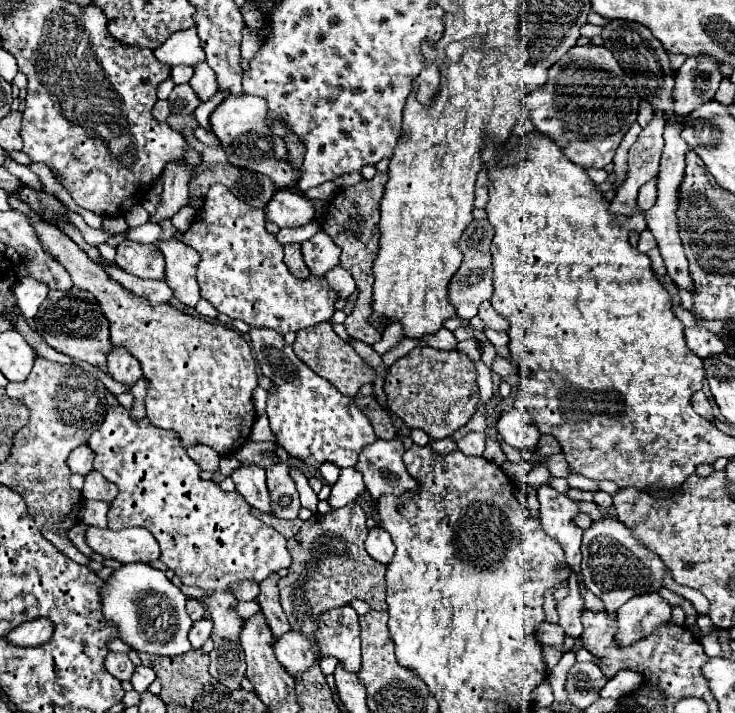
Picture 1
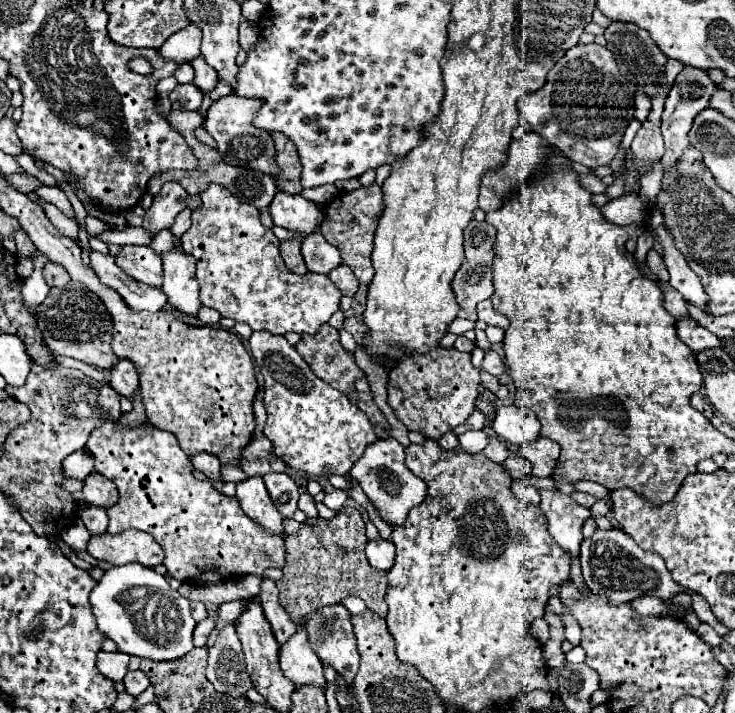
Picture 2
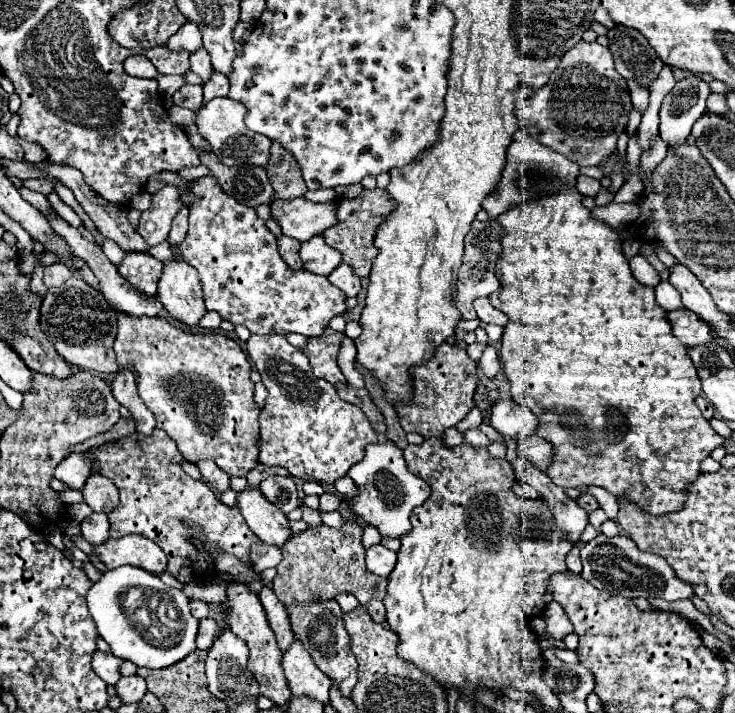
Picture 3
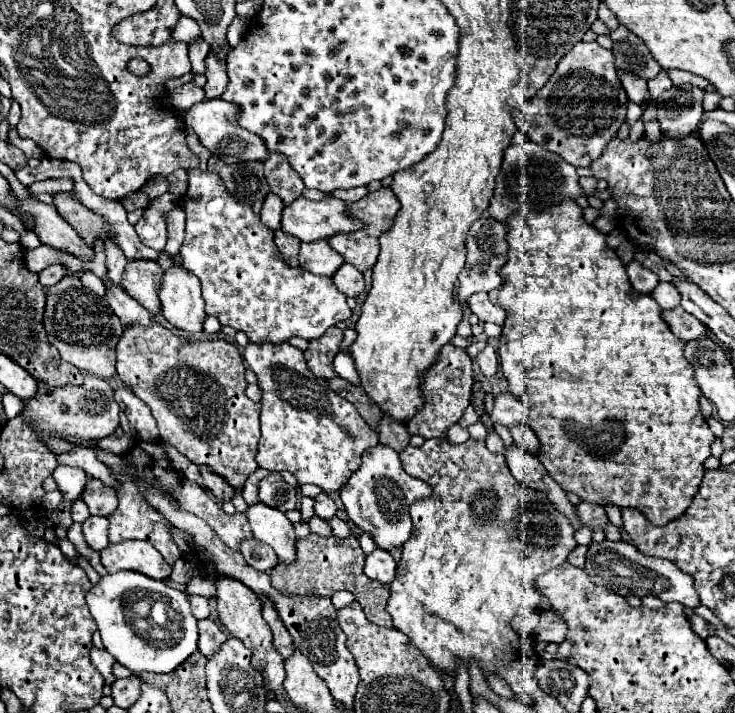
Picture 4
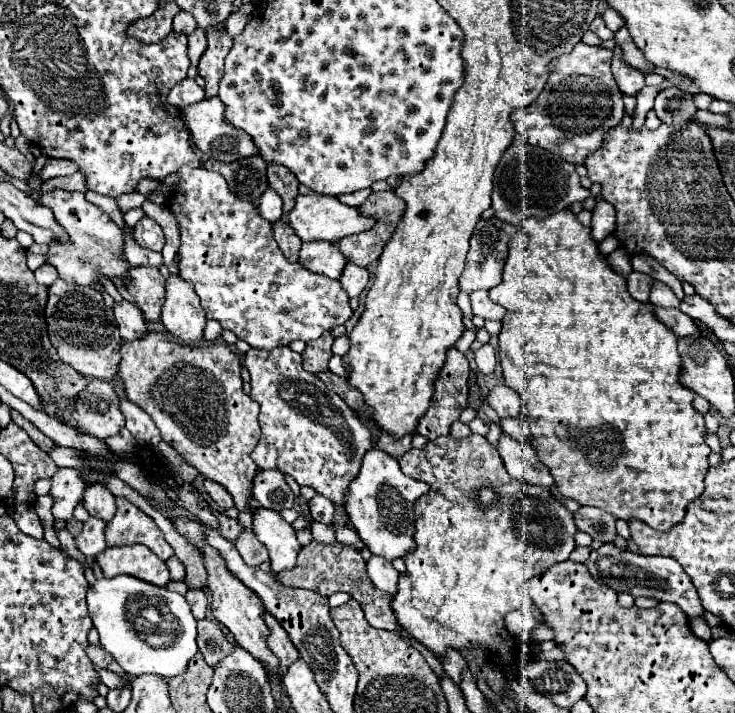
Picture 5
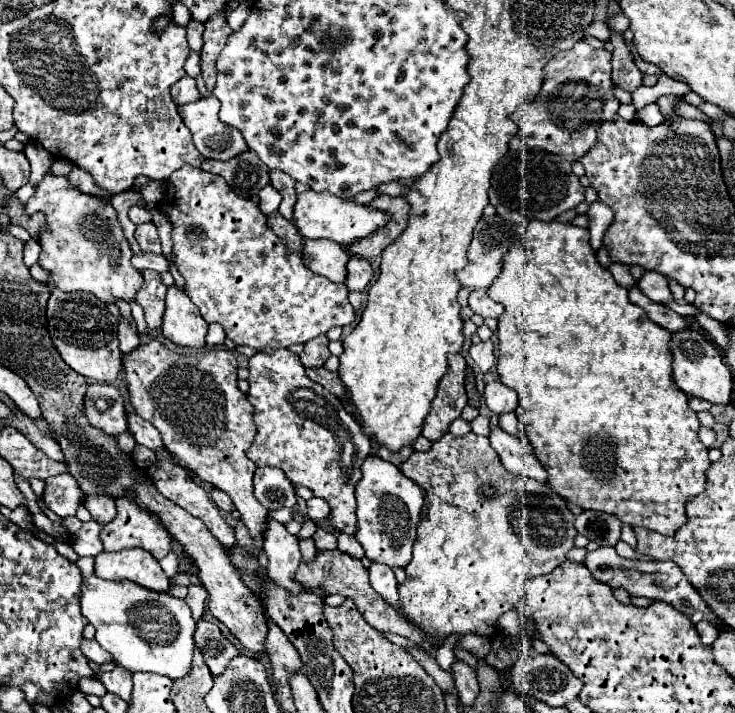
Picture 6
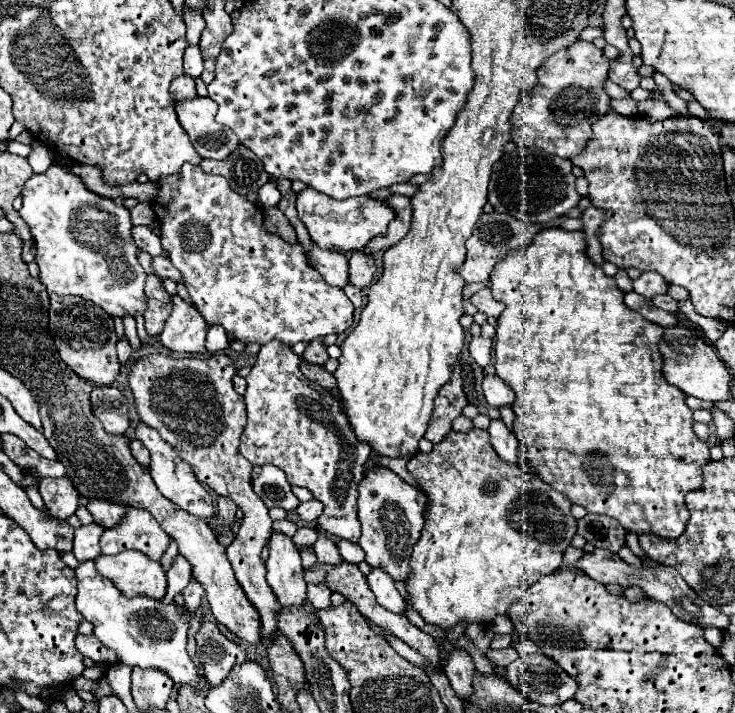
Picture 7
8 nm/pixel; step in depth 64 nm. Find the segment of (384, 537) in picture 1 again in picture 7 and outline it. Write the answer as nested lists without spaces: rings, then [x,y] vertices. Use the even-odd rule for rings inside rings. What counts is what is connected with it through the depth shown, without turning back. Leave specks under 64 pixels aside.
[[[372,568],[372,572],[368,574],[368,584],[370,584],[370,588],[372,588],[378,604],[382,604],[384,608],[388,608],[390,612],[404,614],[404,610],[406,610],[404,598],[396,590],[394,580],[388,576],[388,572],[384,572],[380,568]]]

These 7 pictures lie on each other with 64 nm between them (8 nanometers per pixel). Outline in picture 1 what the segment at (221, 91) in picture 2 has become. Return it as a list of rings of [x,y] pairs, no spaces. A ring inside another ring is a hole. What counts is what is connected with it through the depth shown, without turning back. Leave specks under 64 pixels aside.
[[[216,92],[216,96],[214,96],[212,100],[200,104],[200,106],[196,108],[194,116],[196,116],[198,124],[200,124],[202,128],[206,128],[208,132],[212,132],[212,130],[210,130],[210,116],[212,116],[212,110],[216,110],[216,108],[220,106],[220,102],[222,102],[226,96],[228,96],[228,92]]]

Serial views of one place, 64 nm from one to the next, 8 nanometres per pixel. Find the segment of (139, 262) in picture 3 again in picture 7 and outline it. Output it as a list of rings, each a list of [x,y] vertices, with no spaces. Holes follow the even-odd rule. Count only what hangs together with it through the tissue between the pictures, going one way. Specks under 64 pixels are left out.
[[[148,274],[144,294],[146,294],[146,304],[148,304],[148,308],[144,312],[146,332],[150,336],[158,336],[164,328],[164,322],[166,322],[170,310],[172,310],[170,308],[170,294],[164,290],[162,278],[156,274]]]

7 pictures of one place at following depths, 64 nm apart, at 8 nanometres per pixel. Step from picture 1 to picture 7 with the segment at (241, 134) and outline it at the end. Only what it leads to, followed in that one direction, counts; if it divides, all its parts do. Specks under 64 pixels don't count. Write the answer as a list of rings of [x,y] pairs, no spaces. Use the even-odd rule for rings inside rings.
[[[194,98],[178,102],[176,114],[200,158],[226,160],[240,146],[236,134],[214,120],[216,102],[212,98]],[[222,130],[224,134],[218,134]]]

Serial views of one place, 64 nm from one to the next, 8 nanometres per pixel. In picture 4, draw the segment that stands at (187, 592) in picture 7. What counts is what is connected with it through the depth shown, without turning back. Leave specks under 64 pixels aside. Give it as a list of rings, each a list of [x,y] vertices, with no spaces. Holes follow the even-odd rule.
[[[188,596],[190,606],[192,606],[192,614],[200,620],[200,618],[208,618],[210,608],[208,608],[208,600],[202,596]]]

